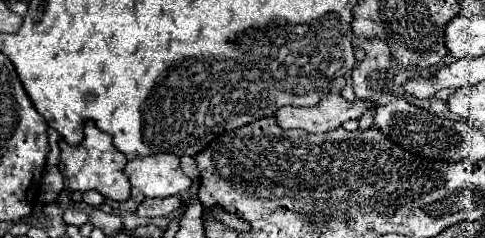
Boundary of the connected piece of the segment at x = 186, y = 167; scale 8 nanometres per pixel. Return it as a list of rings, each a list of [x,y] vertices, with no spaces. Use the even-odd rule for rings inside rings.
[[[182,156],[180,158],[180,166],[183,172],[192,180],[199,178],[199,170],[197,168],[195,160],[190,156]]]

